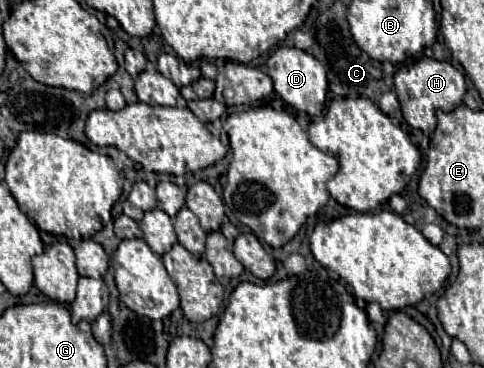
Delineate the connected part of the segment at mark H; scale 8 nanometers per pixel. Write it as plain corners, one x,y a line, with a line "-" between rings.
422,57
414,65
404,67
394,75
394,91
398,95
404,119
412,127
422,129
424,133
432,133
434,127
436,127
434,113
438,109
452,111
462,103
462,97
466,93
466,79
458,69
454,69
446,61
436,61
436,59
430,59
430,57

